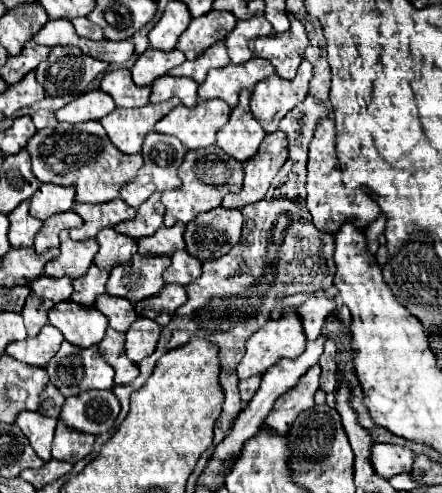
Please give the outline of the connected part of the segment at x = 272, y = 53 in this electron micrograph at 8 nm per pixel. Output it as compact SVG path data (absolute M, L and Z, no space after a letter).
M294 16L290 18L290 22L292 22L290 30L276 36L256 38L254 48L252 48L256 56L270 60L272 66L276 68L276 74L286 80L292 80L296 76L298 64L302 62L304 50L308 46L304 24L296 20Z

